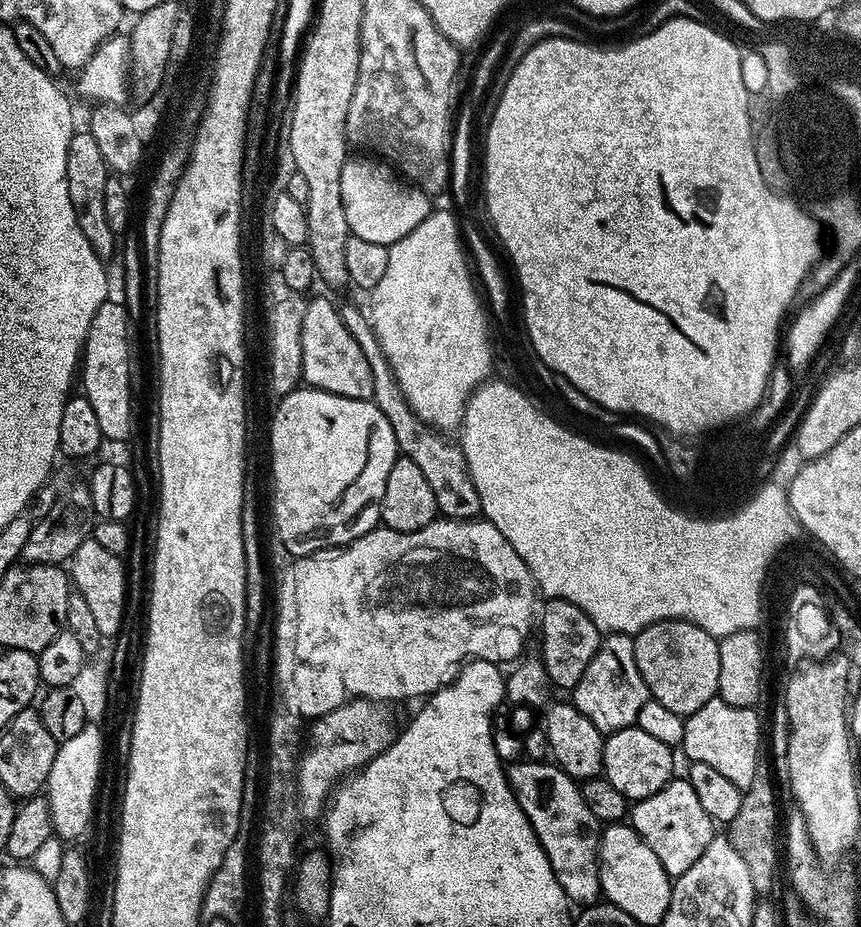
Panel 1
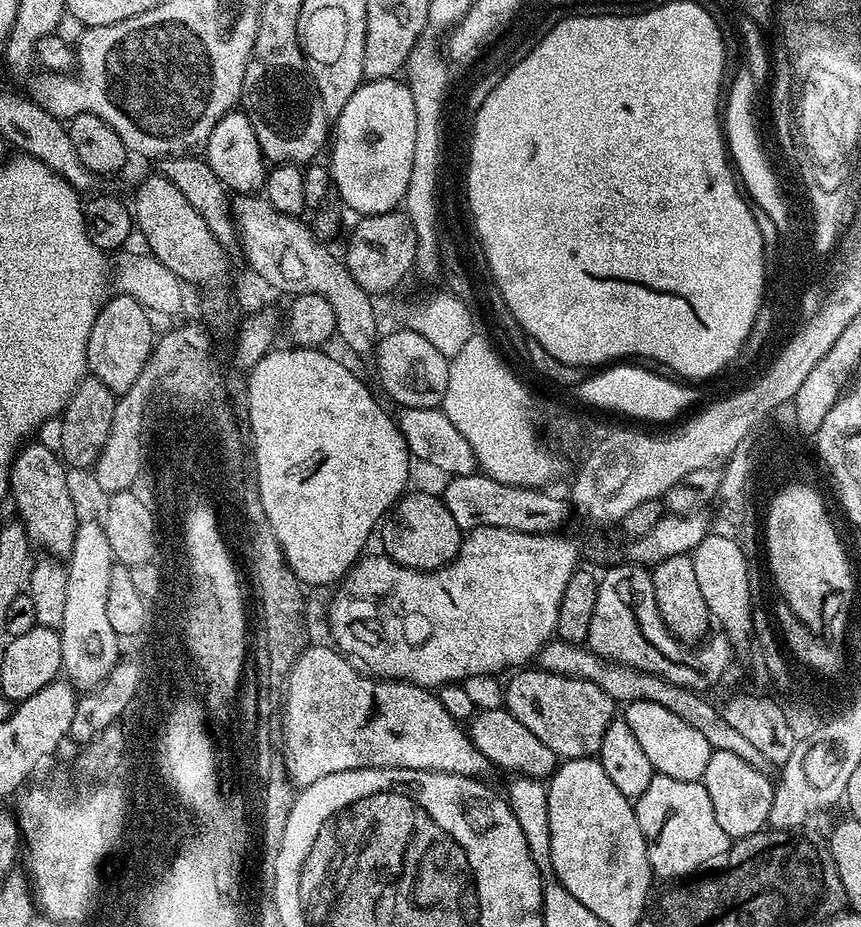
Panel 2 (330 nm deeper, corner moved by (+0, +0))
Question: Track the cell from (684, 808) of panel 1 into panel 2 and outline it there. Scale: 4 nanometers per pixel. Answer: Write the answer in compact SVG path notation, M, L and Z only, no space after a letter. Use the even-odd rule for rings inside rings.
M653 775L650 786L646 786L646 790L635 797L634 807L638 826L642 826L642 834L646 838L653 877L661 881L691 878L701 868L715 864L729 850L726 830L718 826L710 794L706 794L700 780Z

